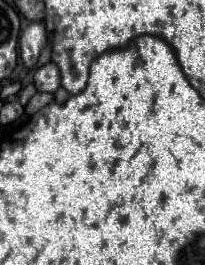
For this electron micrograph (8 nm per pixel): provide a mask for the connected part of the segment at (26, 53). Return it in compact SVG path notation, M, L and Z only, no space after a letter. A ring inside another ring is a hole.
M30 23L20 35L20 57L28 69L36 65L38 55L44 45L46 45L44 23Z

